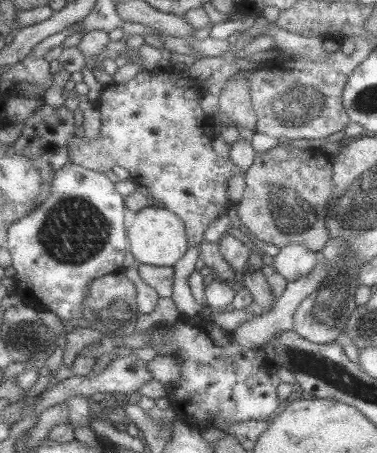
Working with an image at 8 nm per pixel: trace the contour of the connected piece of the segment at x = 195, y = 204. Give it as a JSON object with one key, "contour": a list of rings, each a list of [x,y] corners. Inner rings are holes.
{"contour":[[[127,49],[124,56],[129,60],[128,63],[140,66],[138,74],[126,83],[114,82],[103,87],[98,99],[102,120],[99,137],[89,139],[84,135],[79,138],[74,134],[70,138],[72,145],[69,145],[68,157],[72,163],[99,173],[112,170],[114,166],[126,168],[134,182],[149,189],[150,197],[162,202],[170,212],[184,221],[188,248],[191,250],[204,240],[209,224],[227,214],[229,207],[233,206],[226,193],[228,181],[235,174],[244,176],[245,171],[230,158],[222,158],[213,150],[211,143],[217,135],[213,128],[214,118],[200,107],[200,98],[205,95],[205,90],[198,83],[180,82],[163,72],[156,74],[146,70],[138,49]]]}

